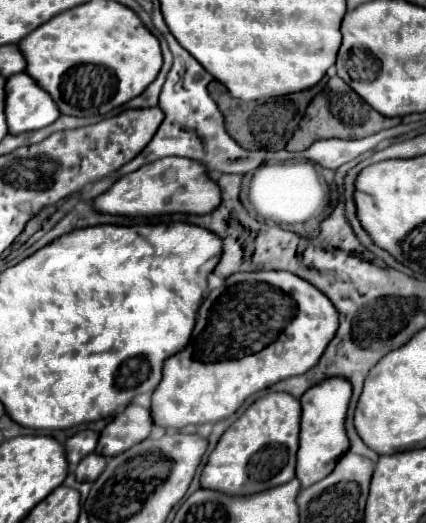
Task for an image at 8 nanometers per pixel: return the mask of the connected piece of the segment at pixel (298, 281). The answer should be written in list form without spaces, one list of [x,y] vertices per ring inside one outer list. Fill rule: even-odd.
[[[260,270],[228,276],[218,290],[212,290],[202,300],[186,348],[164,360],[162,380],[152,394],[152,422],[166,430],[180,430],[190,424],[214,424],[232,416],[248,396],[290,376],[300,376],[316,366],[328,342],[334,338],[336,328],[338,312],[332,302],[296,274]]]

